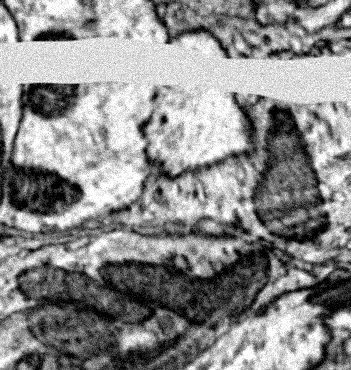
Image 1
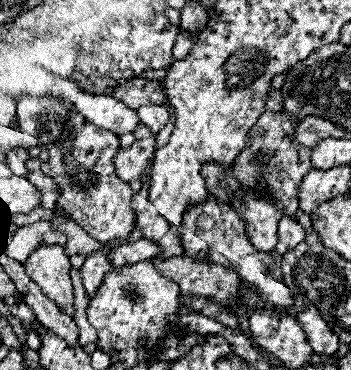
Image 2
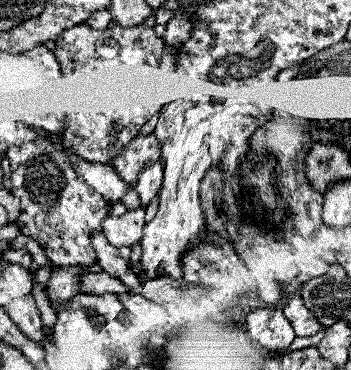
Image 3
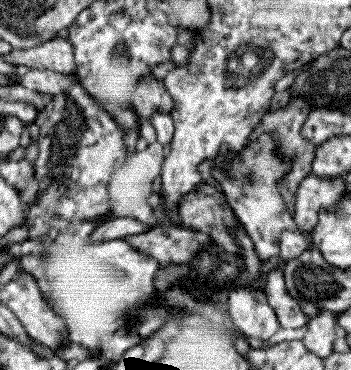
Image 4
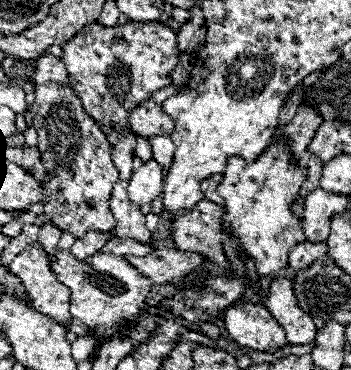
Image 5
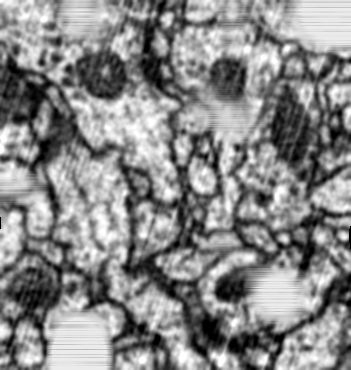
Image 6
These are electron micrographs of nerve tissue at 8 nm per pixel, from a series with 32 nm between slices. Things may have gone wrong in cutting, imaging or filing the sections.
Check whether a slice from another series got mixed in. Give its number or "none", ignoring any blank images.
1

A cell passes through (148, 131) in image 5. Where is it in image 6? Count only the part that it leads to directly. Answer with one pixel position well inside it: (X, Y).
(195, 119)

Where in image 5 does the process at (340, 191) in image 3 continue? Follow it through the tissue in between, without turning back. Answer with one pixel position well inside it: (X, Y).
(345, 175)

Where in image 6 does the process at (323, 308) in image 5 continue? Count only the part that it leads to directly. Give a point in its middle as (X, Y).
(30, 288)

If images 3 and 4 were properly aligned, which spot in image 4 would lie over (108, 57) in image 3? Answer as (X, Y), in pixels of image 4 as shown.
(119, 29)

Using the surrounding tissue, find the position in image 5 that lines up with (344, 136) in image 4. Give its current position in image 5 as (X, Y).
(350, 154)

